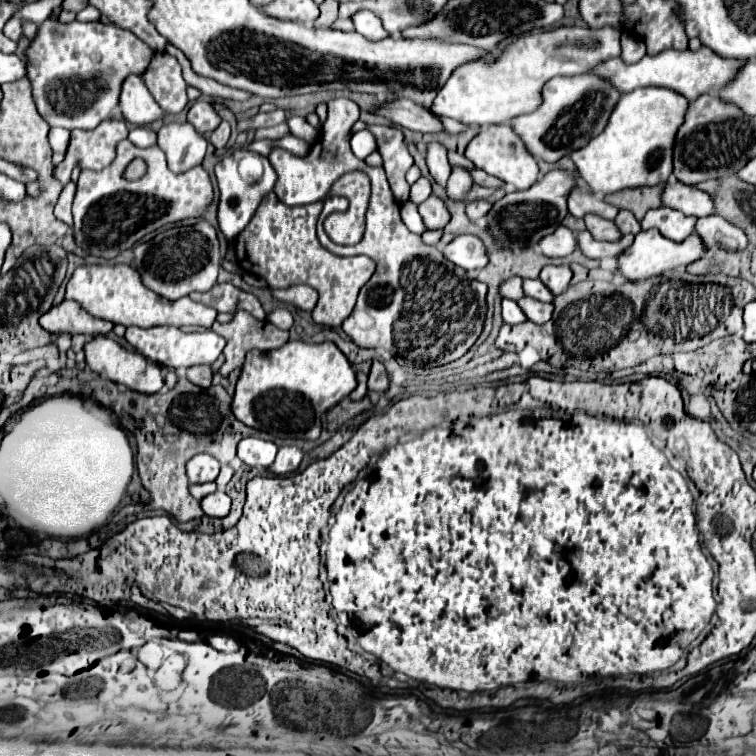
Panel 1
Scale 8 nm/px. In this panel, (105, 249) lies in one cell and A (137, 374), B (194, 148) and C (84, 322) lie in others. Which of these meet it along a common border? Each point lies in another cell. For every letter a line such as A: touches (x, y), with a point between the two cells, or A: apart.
A: apart
B: touches (167, 162)
C: apart

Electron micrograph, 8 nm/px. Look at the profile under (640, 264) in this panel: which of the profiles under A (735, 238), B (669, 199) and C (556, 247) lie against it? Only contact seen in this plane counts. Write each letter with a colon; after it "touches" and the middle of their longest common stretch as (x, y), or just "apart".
A: touches (701, 240)
B: apart
C: apart

